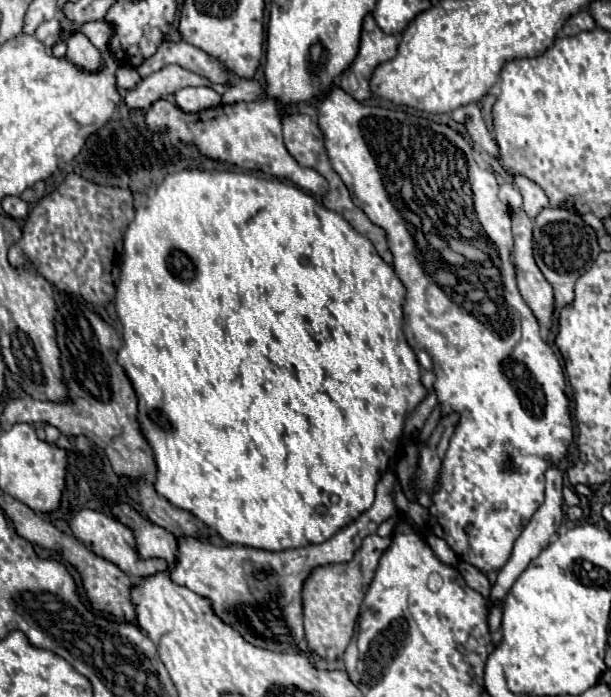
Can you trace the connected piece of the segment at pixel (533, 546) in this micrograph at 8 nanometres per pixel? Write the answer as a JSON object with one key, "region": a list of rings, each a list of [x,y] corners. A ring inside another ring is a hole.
{"region":[[[550,467],[546,471],[546,499],[544,503],[538,507],[538,511],[532,515],[530,523],[526,525],[526,529],[522,531],[522,535],[518,537],[516,545],[514,545],[514,551],[512,551],[512,557],[508,559],[508,563],[500,569],[498,573],[498,579],[496,583],[492,585],[492,595],[490,599],[492,601],[500,601],[506,597],[506,593],[510,591],[510,587],[514,585],[514,581],[518,579],[518,575],[528,567],[530,559],[538,557],[538,551],[542,551],[542,547],[546,547],[546,543],[550,543],[550,537],[556,535],[562,519],[564,519],[564,501],[562,501],[562,483],[564,483],[564,471],[560,467]]]}

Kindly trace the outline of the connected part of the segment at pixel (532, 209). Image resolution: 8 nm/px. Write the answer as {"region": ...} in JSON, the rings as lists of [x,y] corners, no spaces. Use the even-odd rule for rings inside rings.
{"region":[[[514,177],[512,179],[516,183],[516,187],[520,189],[522,197],[524,197],[524,211],[528,213],[530,219],[536,219],[536,215],[548,207],[548,199],[546,199],[546,193],[536,185],[536,183],[530,183],[530,179],[526,177]]]}

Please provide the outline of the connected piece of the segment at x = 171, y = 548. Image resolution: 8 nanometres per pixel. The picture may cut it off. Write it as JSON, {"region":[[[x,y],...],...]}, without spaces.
{"region":[[[116,505],[114,515],[134,531],[140,557],[160,557],[160,559],[166,559],[168,563],[174,563],[176,539],[170,531],[154,523],[148,523],[130,505]]]}

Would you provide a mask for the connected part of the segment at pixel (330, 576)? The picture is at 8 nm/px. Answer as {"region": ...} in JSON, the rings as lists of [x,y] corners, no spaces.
{"region":[[[368,535],[362,541],[362,547],[356,551],[350,563],[326,565],[312,571],[308,581],[304,583],[304,631],[308,649],[326,661],[336,661],[344,655],[354,627],[360,615],[360,605],[378,567],[378,559],[382,551],[390,545],[390,537],[382,539],[378,535]]]}

